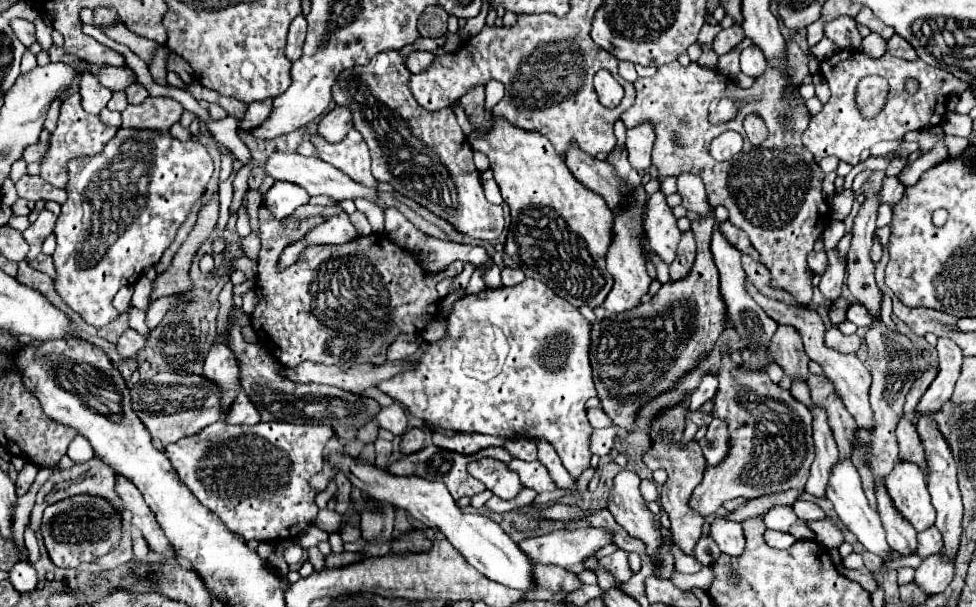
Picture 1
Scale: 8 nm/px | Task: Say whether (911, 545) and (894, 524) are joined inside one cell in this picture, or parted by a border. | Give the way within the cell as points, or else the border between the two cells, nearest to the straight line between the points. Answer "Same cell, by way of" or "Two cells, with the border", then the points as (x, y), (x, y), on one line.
Same cell, by way of (911, 542), (907, 534)

